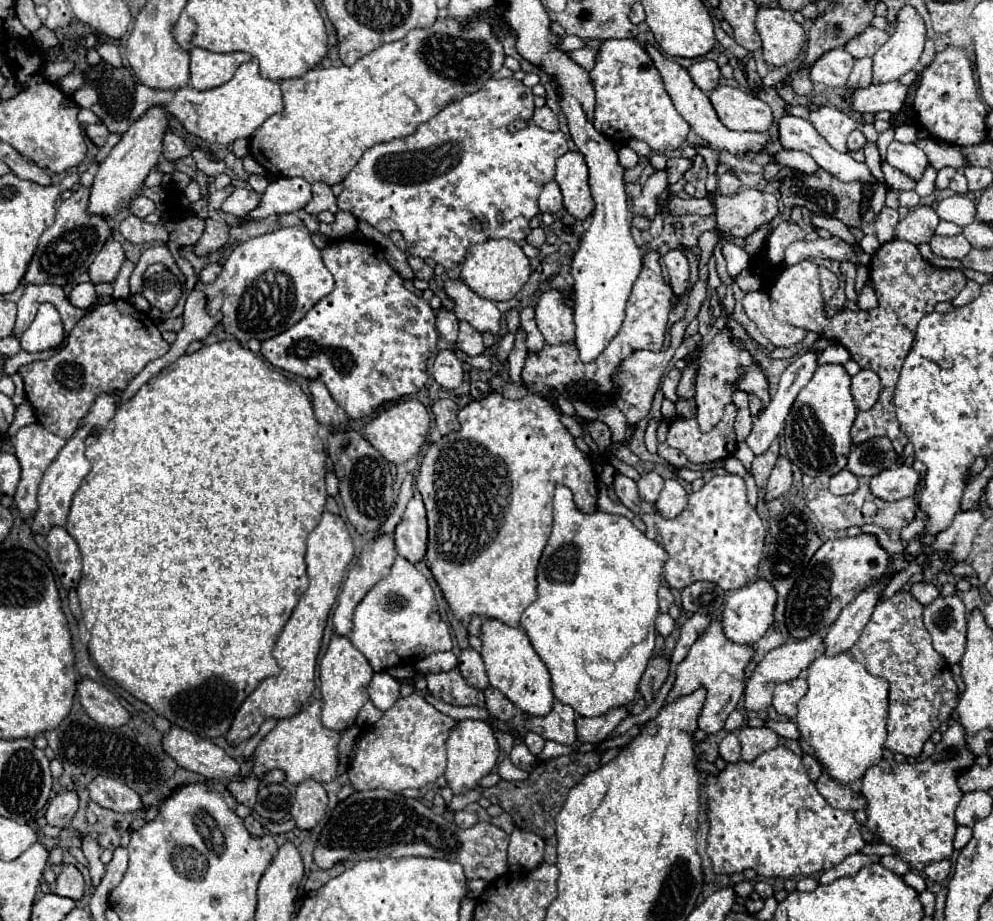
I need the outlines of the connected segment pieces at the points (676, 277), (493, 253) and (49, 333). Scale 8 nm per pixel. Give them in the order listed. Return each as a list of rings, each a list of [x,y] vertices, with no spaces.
[[[672,249],[664,255],[664,263],[670,273],[670,287],[674,289],[674,295],[680,297],[688,287],[688,275],[690,275],[688,259],[680,249]]]
[[[490,239],[486,243],[472,245],[460,271],[460,281],[464,281],[476,295],[490,301],[512,299],[528,281],[528,277],[530,277],[530,259],[524,255],[522,247],[510,239]]]
[[[42,303],[32,325],[24,331],[20,345],[28,353],[58,347],[64,339],[64,327],[58,309],[52,303]]]

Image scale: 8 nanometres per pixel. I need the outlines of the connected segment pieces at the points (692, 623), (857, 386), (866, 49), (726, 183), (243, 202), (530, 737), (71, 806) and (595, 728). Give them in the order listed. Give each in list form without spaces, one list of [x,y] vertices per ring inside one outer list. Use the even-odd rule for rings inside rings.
[[[692,615],[692,617],[682,625],[682,629],[680,629],[680,639],[678,639],[676,649],[674,649],[674,653],[672,653],[672,659],[670,659],[672,665],[678,665],[678,663],[686,657],[690,645],[698,639],[698,635],[700,635],[702,631],[706,631],[708,625],[710,625],[710,619],[708,619],[706,615]]]
[[[862,369],[858,375],[852,377],[852,397],[860,411],[868,411],[880,393],[880,377],[874,371]]]
[[[868,27],[860,37],[852,39],[848,45],[846,45],[846,51],[852,55],[852,57],[872,57],[880,45],[884,45],[884,41],[888,41],[888,33],[886,31],[880,31],[876,27]]]
[[[724,173],[718,177],[718,189],[722,195],[734,195],[740,189],[740,181],[732,173]]]
[[[236,187],[222,203],[222,211],[224,213],[230,213],[230,215],[236,215],[236,217],[244,217],[248,211],[252,211],[256,205],[260,203],[258,199],[258,193],[252,191],[252,189],[242,189],[242,187]]]
[[[526,733],[524,743],[526,743],[526,747],[530,749],[532,755],[540,755],[542,749],[544,749],[544,739],[540,735],[536,735],[536,733]]]
[[[64,791],[58,793],[48,805],[46,805],[46,821],[52,827],[68,827],[74,813],[78,811],[78,795],[76,791]]]
[[[614,707],[606,711],[600,717],[578,717],[576,729],[578,729],[578,741],[580,743],[598,743],[604,741],[622,719],[626,719],[630,711],[626,707]]]

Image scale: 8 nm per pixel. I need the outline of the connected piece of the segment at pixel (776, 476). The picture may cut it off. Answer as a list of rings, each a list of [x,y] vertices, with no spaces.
[[[780,457],[772,469],[772,475],[768,479],[768,485],[766,485],[766,495],[764,495],[764,501],[770,503],[774,499],[778,499],[780,495],[788,493],[792,487],[792,469],[790,469],[790,461]]]

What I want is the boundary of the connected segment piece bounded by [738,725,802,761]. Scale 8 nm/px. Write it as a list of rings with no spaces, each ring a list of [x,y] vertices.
[[[742,727],[738,733],[738,741],[742,745],[742,759],[744,761],[754,761],[762,751],[774,749],[778,745],[786,745],[790,747],[794,753],[802,755],[802,749],[796,741],[792,739],[784,739],[780,735],[776,735],[772,729],[768,727]]]

